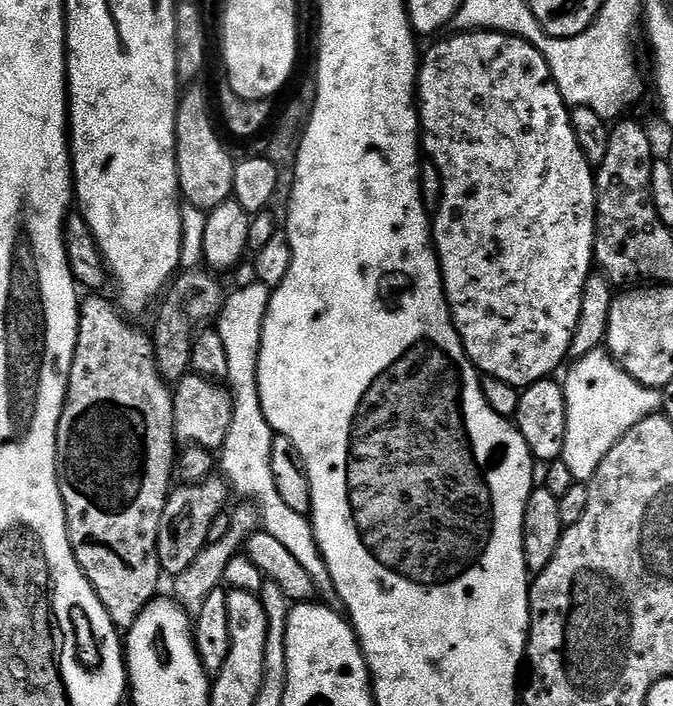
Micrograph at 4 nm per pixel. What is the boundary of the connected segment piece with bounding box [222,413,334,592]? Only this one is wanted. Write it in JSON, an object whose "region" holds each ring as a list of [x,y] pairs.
{"region":[[[261,413],[258,416],[238,415],[231,417],[227,432],[223,433],[224,440],[224,472],[227,481],[240,492],[245,492],[251,503],[260,500],[264,504],[264,516],[268,516],[268,528],[272,528],[274,538],[298,558],[298,569],[301,573],[312,579],[312,584],[322,591],[328,592],[334,579],[329,561],[325,553],[315,544],[313,540],[313,525],[309,519],[295,512],[286,501],[280,497],[281,489],[276,486],[274,474],[271,472],[271,446],[274,437],[274,429],[267,418]]]}

